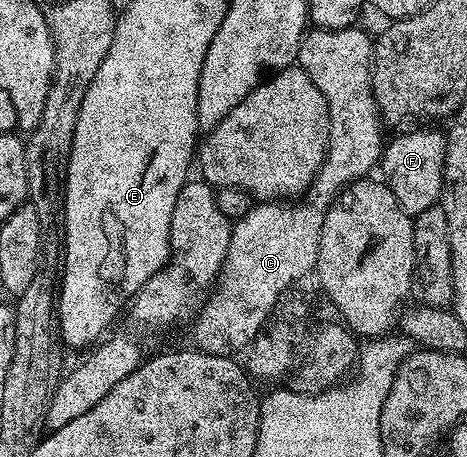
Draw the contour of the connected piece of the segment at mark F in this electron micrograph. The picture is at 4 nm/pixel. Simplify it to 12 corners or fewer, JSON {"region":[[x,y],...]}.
{"region":[[446,138],[385,142],[381,176],[405,213],[439,204]]}

